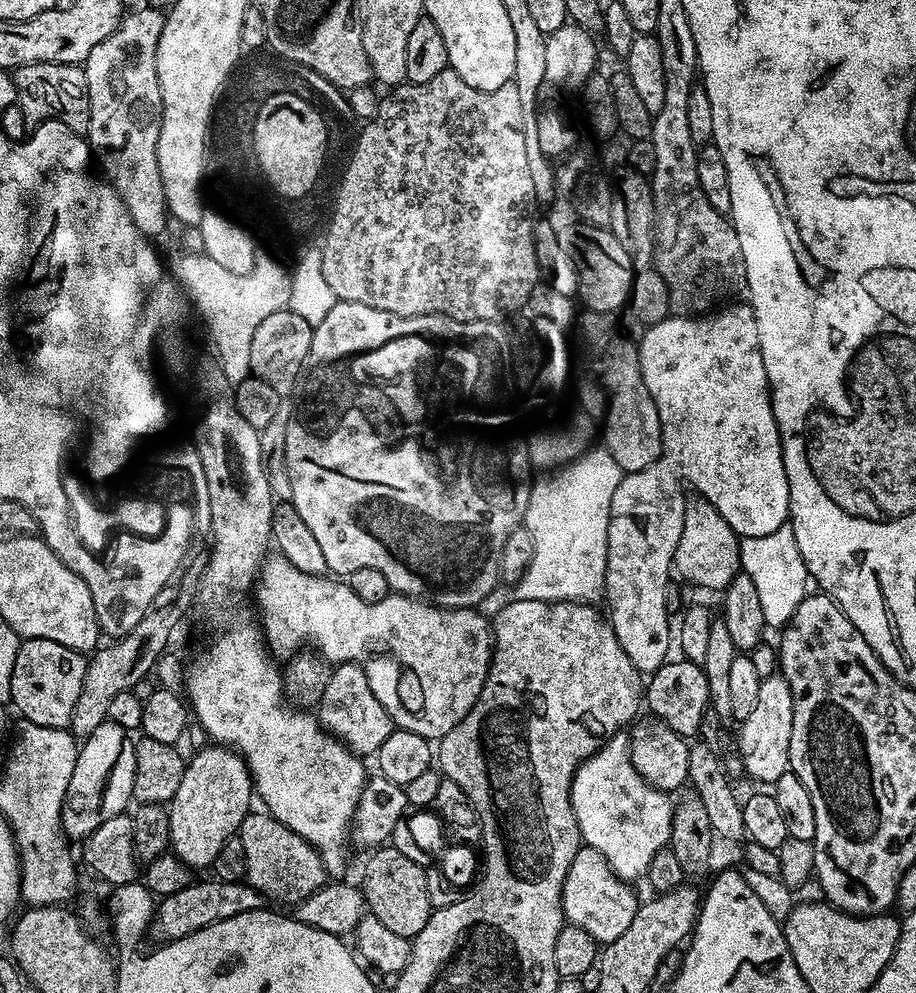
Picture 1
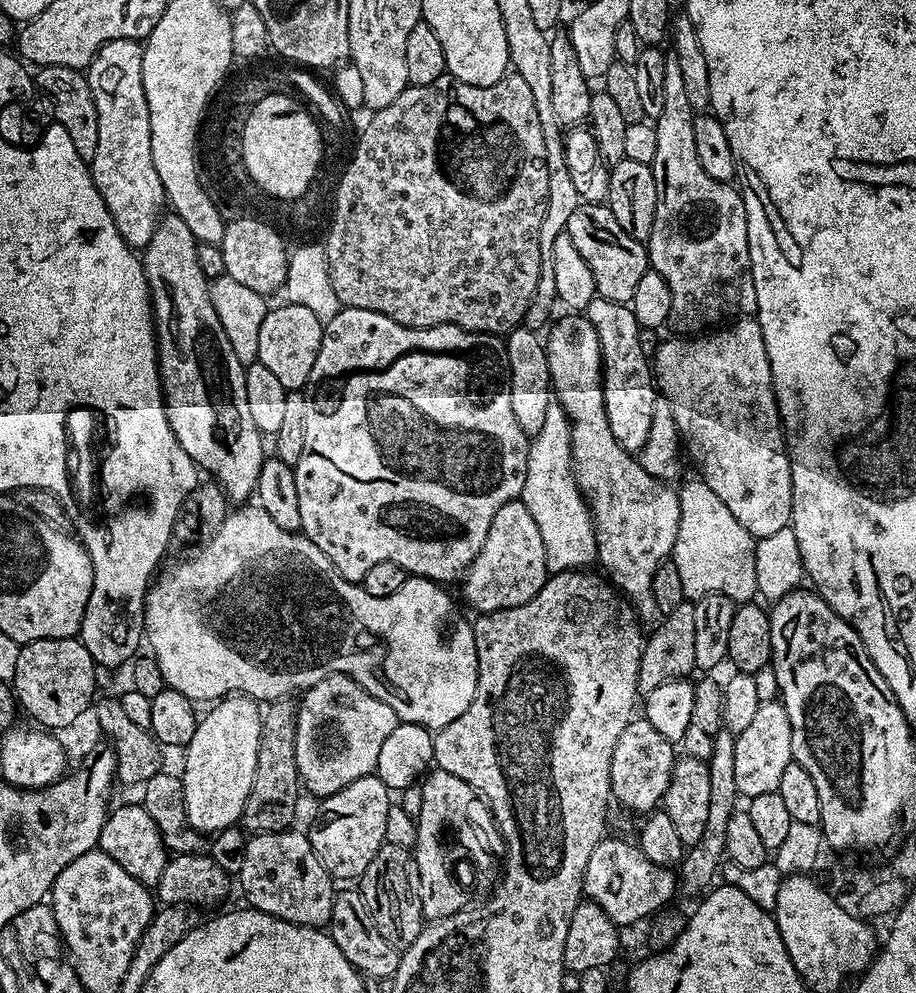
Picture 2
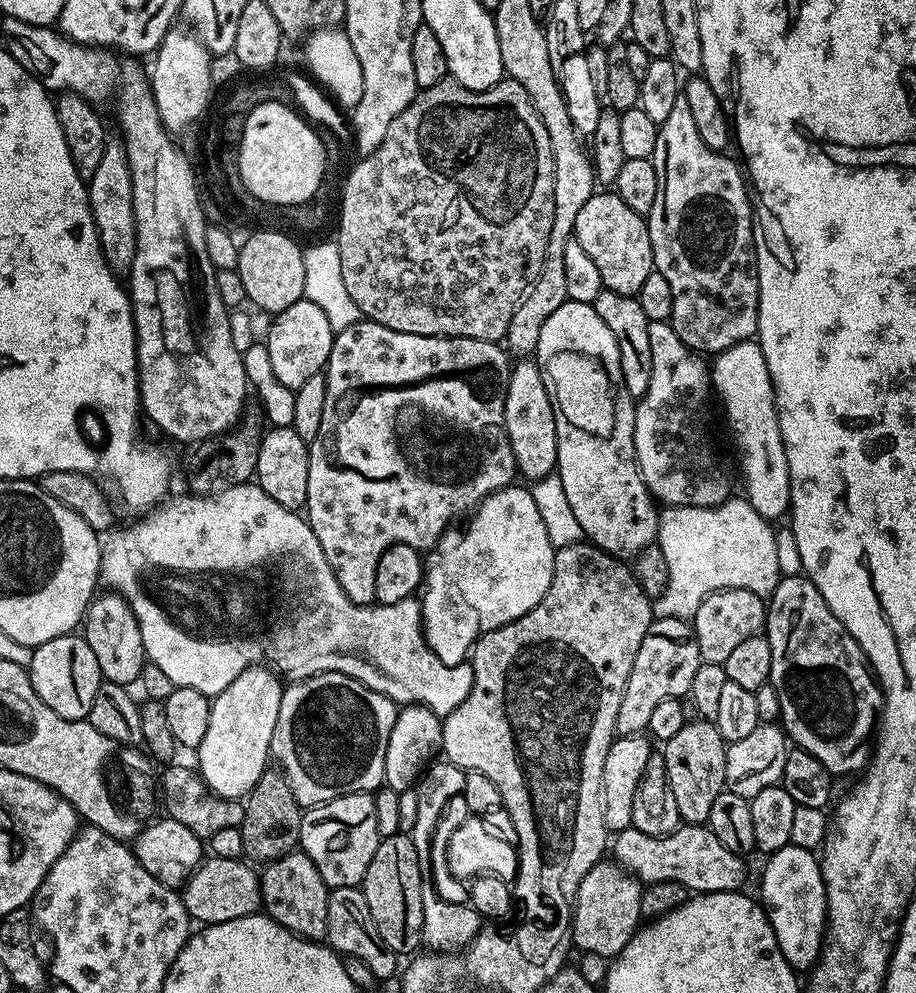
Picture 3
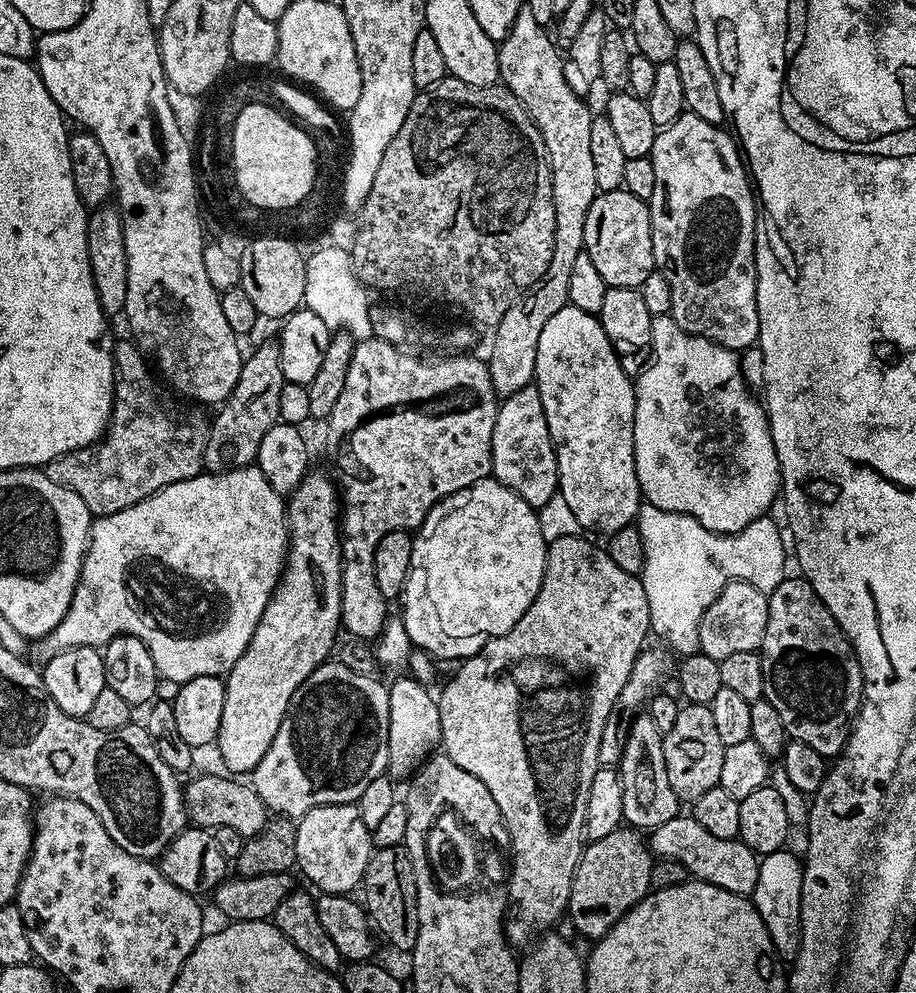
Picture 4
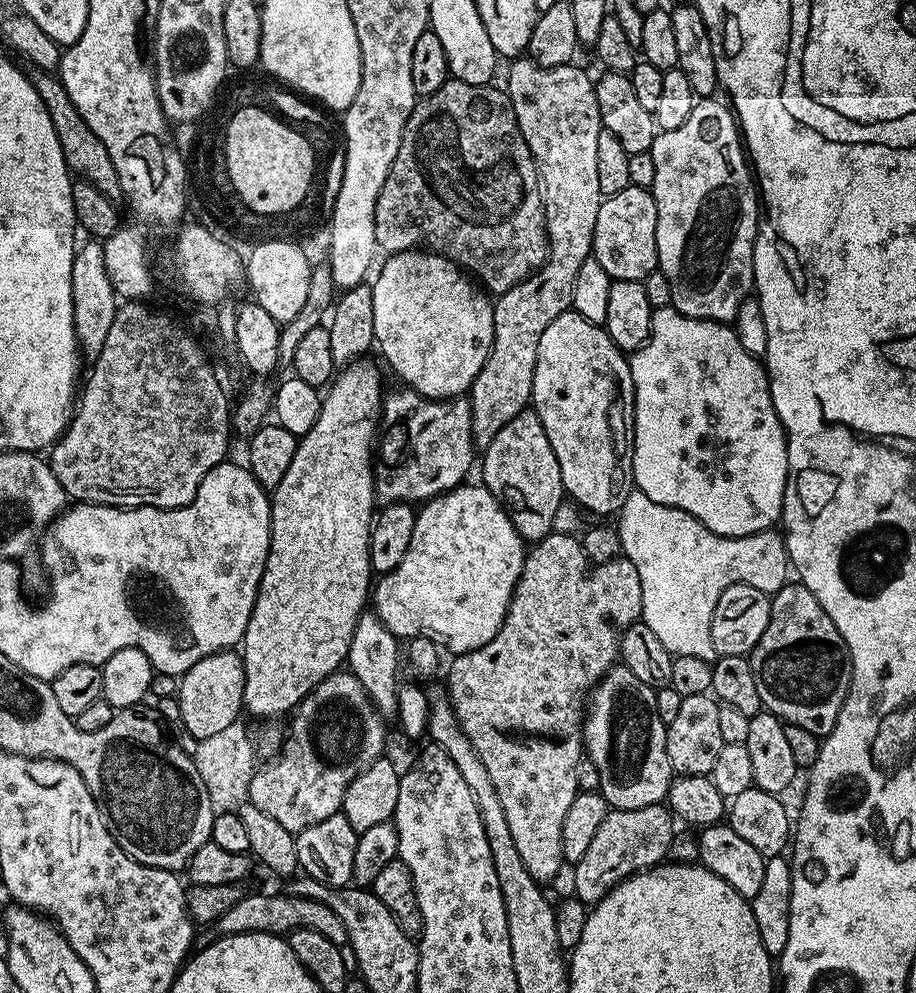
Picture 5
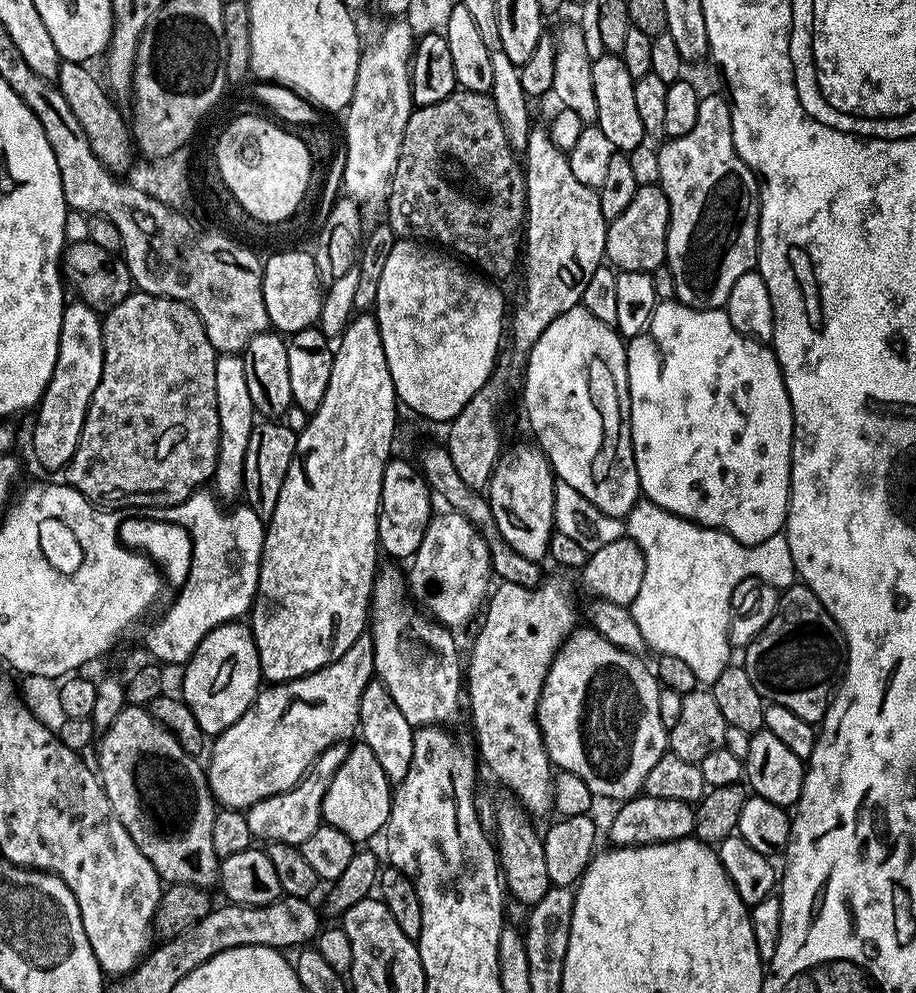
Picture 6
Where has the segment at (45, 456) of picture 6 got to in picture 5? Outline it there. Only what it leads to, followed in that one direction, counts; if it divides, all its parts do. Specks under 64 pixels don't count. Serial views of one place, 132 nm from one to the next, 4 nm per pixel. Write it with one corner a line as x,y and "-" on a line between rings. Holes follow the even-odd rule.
88,238
77,247
74,266
70,270
70,286
74,298
74,330
76,343
80,351
89,361
96,361
110,334
110,326
114,323
114,314
118,307
118,297
110,282
110,274
106,274
106,258
104,245
95,238

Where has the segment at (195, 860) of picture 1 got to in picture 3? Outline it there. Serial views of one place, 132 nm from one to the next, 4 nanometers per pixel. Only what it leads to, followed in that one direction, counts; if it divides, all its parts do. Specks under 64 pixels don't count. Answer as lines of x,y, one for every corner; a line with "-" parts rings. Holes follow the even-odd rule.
253,666
242,670
226,690
222,690
211,701
210,722
206,726
206,736
202,738
195,753
200,779
210,792
224,800
240,800
247,797
258,778
269,767
274,722
278,722
278,706
282,706
284,688
275,671
267,672
264,666

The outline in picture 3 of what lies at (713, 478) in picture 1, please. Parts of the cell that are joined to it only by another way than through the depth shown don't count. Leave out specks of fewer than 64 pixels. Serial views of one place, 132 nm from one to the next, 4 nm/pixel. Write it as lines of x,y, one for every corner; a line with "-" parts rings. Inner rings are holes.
755,339
738,342
725,352
717,352
710,364
712,391
720,399
744,475
743,495
764,520
776,522
789,511
790,470
776,413
776,391
759,343

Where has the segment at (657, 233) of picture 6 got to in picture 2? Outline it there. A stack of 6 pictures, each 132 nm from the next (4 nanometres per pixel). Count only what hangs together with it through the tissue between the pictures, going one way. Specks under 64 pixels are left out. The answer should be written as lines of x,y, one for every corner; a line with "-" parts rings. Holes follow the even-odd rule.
580,203
578,210
574,210
574,214
570,214
570,222
566,231
570,234
570,238
574,238
574,246
578,246
578,254
582,254
582,258
586,258
586,266
590,266
590,271
594,273
597,296
619,304
628,304
632,301
634,289
638,287
642,274
649,271
650,268
648,249
641,241
626,234
626,230
622,230
622,225
618,223
618,218
614,218
607,203

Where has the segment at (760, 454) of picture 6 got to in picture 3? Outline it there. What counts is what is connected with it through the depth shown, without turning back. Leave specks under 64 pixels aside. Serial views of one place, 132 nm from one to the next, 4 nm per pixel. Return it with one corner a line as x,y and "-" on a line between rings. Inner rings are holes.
667,320
649,323
650,386
636,404
634,446
644,485
661,505
713,508
733,495
728,476
716,465
708,445
704,415
713,399
709,365
701,353
683,344

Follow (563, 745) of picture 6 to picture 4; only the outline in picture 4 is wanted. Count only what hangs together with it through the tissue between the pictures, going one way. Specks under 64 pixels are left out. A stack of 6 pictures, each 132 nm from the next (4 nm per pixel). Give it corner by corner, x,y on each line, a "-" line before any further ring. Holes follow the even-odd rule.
646,714
637,715
637,720
630,724
625,738
618,771
622,782
622,810
625,821
637,830
651,830
662,826
662,822
670,822
670,818
681,815
682,802
674,794
674,786
670,786
670,778
666,778
666,758
664,757
664,733
654,726
654,722

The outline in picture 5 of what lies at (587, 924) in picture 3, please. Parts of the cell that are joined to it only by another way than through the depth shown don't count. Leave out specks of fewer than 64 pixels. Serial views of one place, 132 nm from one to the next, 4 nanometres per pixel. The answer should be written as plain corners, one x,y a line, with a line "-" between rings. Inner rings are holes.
664,804
642,806
638,810
609,810
602,818
602,826
590,841
586,854
578,858
571,869
575,899
587,906
595,906
614,885
635,872
647,872
667,857
674,835
674,817

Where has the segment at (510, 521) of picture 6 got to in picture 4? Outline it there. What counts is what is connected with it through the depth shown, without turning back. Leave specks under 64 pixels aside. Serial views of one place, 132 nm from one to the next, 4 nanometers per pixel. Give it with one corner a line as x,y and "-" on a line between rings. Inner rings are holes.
535,383
499,401
492,435
492,476
537,510
558,494
556,446
550,438
546,410
542,410
542,394

